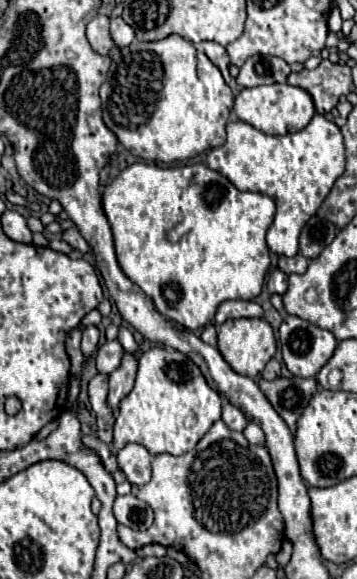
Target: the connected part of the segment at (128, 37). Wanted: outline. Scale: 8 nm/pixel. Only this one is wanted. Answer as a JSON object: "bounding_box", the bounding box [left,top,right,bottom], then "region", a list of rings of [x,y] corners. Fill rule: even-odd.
{"bounding_box":[111,18,135,48],"region":[[[111,18],[111,38],[113,42],[123,48],[123,46],[129,46],[135,38],[133,38],[133,28],[123,20],[123,18]]]}

